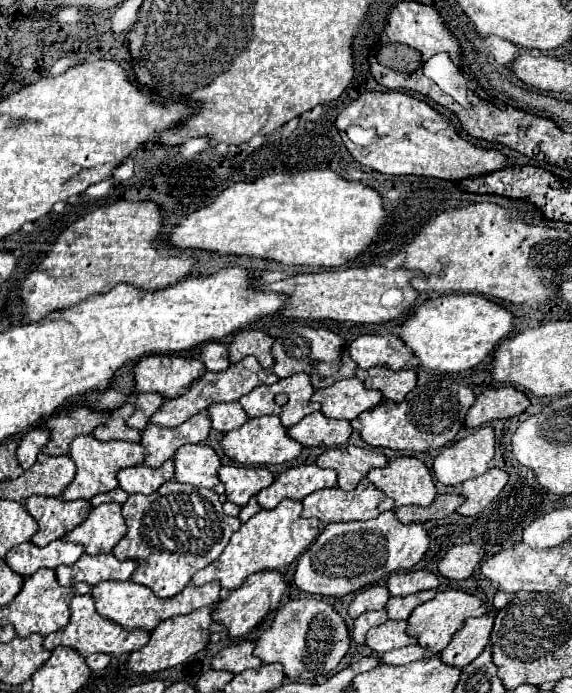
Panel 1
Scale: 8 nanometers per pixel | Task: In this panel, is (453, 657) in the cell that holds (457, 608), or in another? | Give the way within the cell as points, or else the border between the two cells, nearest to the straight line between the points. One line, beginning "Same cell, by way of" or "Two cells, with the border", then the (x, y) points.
Two cells, with the border (440, 657), (458, 631), (462, 631), (463, 626), (470, 617), (481, 617), (490, 609)

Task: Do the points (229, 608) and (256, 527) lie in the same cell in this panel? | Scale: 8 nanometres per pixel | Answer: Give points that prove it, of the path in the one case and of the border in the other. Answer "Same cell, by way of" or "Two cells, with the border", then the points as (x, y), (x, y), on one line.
Two cells, with the border (231, 590), (241, 587), (247, 576), (251, 576), (251, 574), (256, 574), (263, 570), (281, 572)

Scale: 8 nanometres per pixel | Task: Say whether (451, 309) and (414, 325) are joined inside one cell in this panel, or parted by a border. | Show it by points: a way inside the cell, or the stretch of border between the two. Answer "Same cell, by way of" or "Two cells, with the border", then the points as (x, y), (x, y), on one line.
Same cell, by way of (421, 331)

